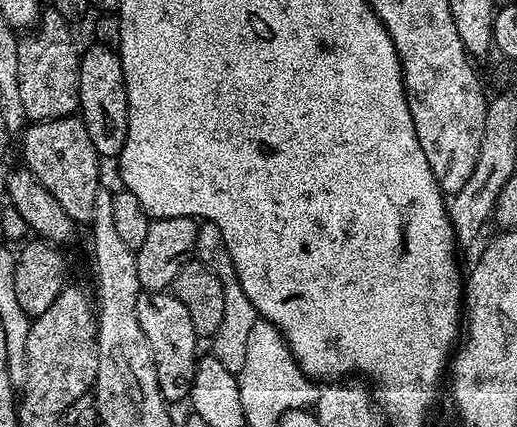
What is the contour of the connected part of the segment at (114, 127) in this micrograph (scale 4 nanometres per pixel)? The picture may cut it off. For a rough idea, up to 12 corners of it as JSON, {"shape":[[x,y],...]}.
{"shape":[[80,54],[78,114],[101,159],[119,159],[128,135],[120,55]]}

